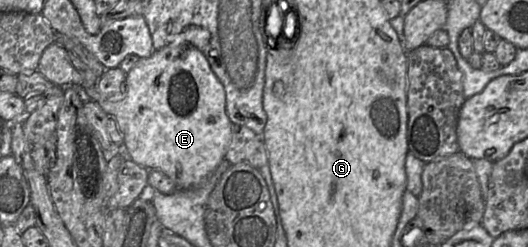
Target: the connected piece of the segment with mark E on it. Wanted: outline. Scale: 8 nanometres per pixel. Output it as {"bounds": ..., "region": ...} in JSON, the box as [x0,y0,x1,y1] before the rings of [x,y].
{"bounds":[39,42,232,190],"region":[[[53,42],[43,52],[39,72],[58,86],[82,86],[91,101],[96,102],[109,117],[113,117],[123,136],[123,147],[130,160],[146,168],[157,169],[167,175],[178,190],[188,190],[200,185],[225,159],[231,139],[232,122],[226,113],[224,88],[212,71],[204,54],[190,43],[169,44],[153,51],[151,56],[140,58],[136,65],[126,73],[122,98],[109,101],[101,98],[95,86],[85,86],[83,77],[72,66],[67,51]]]}

